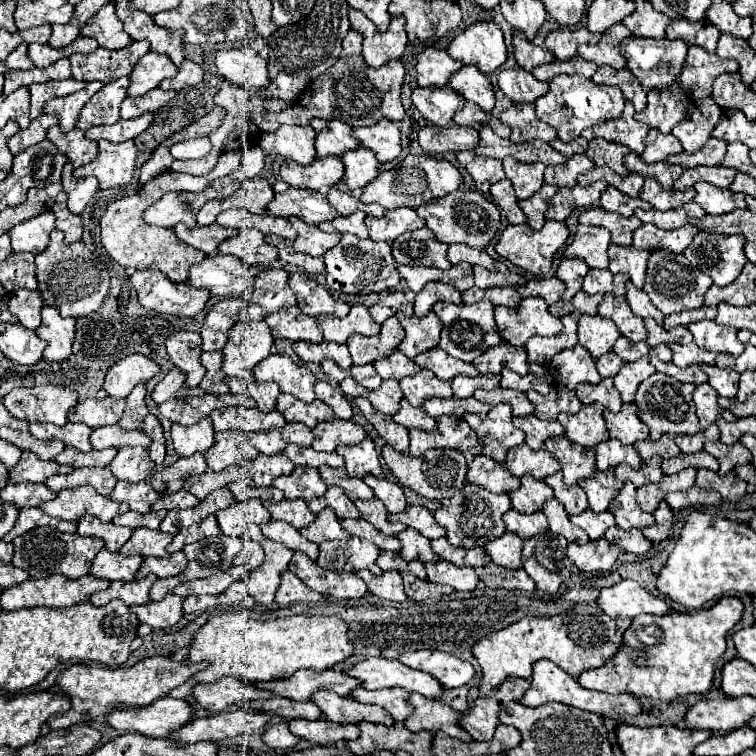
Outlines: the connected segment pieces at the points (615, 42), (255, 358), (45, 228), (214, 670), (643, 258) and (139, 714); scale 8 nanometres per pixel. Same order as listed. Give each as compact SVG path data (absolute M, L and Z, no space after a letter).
M614 24L614 26L610 26L610 30L606 30L602 34L598 44L580 46L578 54L580 54L580 58L584 58L588 62L594 62L598 66L608 64L608 66L620 70L620 68L626 66L626 62L624 62L624 58L620 54L620 42L626 36L630 36L630 30L624 24Z
M236 322L228 330L228 342L222 350L226 376L252 378L252 368L272 354L272 328L260 322Z
M44 212L40 216L24 220L8 232L8 236L12 240L12 250L40 254L48 246L52 230L54 230L54 214L52 212Z
M246 612L212 616L196 632L190 648L190 662L208 664L194 676L194 682L214 682L224 676L234 676L250 684L290 678L300 668L322 672L338 662L344 662L354 652L354 644L348 636L348 624L338 616L296 614L260 622Z
M608 246L608 256L610 256L610 272L618 274L624 272L630 276L632 284L636 288L644 286L644 276L646 276L646 262L650 258L648 250L636 250L634 246Z
M158 698L144 708L114 710L106 714L106 722L122 732L138 732L148 738L166 738L172 730L192 720L190 706L178 698Z

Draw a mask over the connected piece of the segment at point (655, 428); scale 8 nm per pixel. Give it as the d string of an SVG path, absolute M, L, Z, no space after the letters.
M652 374L650 378L646 378L638 392L636 392L636 404L640 408L638 416L640 420L650 428L650 440L658 440L662 434L670 434L670 436L678 436L678 434L696 434L700 432L698 428L698 418L696 418L696 406L692 400L692 390L696 386L692 384L684 384L678 382L666 374Z

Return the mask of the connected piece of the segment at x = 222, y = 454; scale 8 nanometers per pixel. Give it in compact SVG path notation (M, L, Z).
M228 430L228 432L214 434L214 444L206 452L206 462L208 462L210 470L220 472L242 460L254 460L256 456L258 456L258 452L248 442L244 432Z

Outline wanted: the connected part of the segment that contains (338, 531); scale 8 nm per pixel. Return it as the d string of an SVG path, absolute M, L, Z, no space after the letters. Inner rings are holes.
M324 508L324 510L316 516L316 520L314 520L310 526L306 526L306 528L300 530L300 534L302 534L306 540L316 542L316 544L322 544L322 542L326 542L326 540L342 540L342 538L348 538L348 536L350 536L350 534L340 526L340 522L338 522L334 510L330 510L330 508Z

